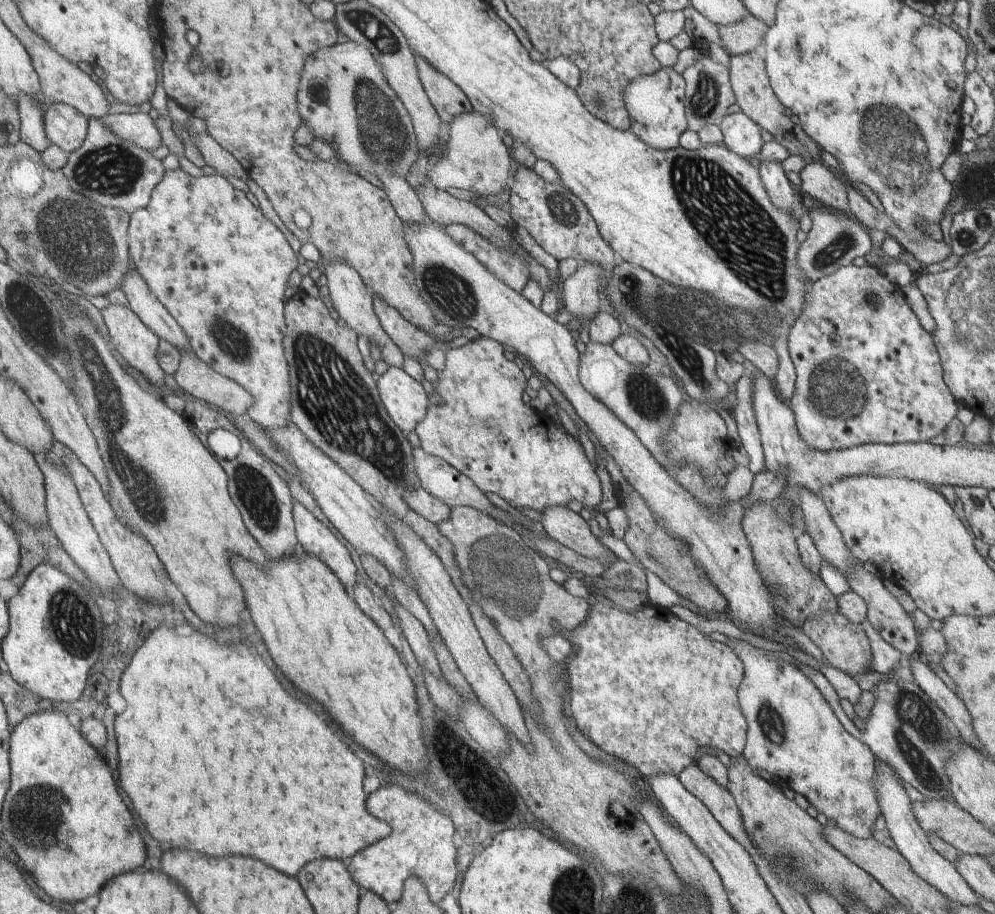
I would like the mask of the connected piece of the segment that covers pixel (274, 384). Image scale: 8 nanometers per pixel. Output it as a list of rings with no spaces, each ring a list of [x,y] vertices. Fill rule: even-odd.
[[[171,169],[165,171],[165,176],[157,184],[153,191],[152,198],[146,208],[140,208],[136,212],[131,212],[133,222],[130,223],[130,256],[134,259],[134,270],[146,282],[150,292],[160,300],[167,308],[167,311],[176,319],[176,322],[182,326],[184,334],[190,340],[190,346],[194,354],[207,364],[213,371],[222,376],[234,380],[244,388],[249,390],[254,396],[254,406],[247,412],[249,417],[266,428],[280,428],[290,423],[290,376],[288,376],[288,364],[284,356],[284,330],[288,330],[288,325],[284,322],[284,300],[286,300],[286,288],[288,288],[288,278],[296,270],[298,256],[290,248],[288,240],[284,234],[262,214],[260,207],[254,206],[244,191],[236,190],[224,175],[213,173],[212,175],[191,176],[182,169]]]

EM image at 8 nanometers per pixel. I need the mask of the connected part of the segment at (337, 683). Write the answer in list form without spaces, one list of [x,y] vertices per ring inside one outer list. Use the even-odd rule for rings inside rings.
[[[300,551],[296,556],[284,556],[280,560],[271,559],[270,564],[266,568],[257,568],[257,564],[244,560],[242,556],[233,556],[233,572],[237,576],[237,580],[241,582],[243,591],[245,592],[245,600],[247,605],[247,617],[250,617],[255,624],[255,628],[260,631],[270,656],[274,658],[276,666],[306,694],[310,694],[314,700],[322,702],[324,708],[330,712],[330,716],[342,726],[342,730],[346,734],[350,734],[360,746],[364,746],[366,750],[370,750],[372,754],[380,756],[388,767],[396,768],[400,772],[420,772],[426,768],[428,758],[424,756],[425,740],[422,738],[422,722],[418,716],[418,708],[416,708],[416,692],[414,692],[414,684],[408,676],[408,668],[402,664],[398,652],[392,648],[392,644],[384,638],[382,630],[356,606],[356,602],[346,594],[341,579],[323,560],[318,560],[316,556],[310,556]]]

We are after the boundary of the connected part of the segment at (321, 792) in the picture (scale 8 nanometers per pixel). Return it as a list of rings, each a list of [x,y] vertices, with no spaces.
[[[174,626],[156,628],[138,648],[133,662],[122,675],[120,694],[126,700],[124,712],[115,717],[118,756],[120,756],[120,784],[126,790],[132,806],[136,808],[148,832],[160,842],[162,850],[172,846],[178,848],[182,846],[182,848],[196,848],[210,856],[248,854],[266,860],[266,864],[270,864],[272,868],[278,868],[288,874],[298,874],[298,870],[314,858],[330,856],[334,860],[340,858],[341,861],[346,861],[344,860],[346,856],[352,859],[364,848],[390,836],[392,826],[366,810],[366,792],[362,788],[364,766],[362,760],[358,760],[356,754],[350,750],[346,742],[348,738],[340,732],[338,726],[334,726],[332,718],[322,710],[322,706],[314,704],[312,700],[306,704],[302,698],[294,698],[290,692],[286,692],[276,674],[256,652],[246,652],[244,656],[240,656],[238,652],[232,650],[232,646],[222,644],[220,648],[218,642],[196,630],[186,636],[178,634]]]

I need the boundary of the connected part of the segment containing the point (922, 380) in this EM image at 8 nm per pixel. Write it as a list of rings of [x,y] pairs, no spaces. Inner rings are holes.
[[[849,264],[814,282],[812,292],[802,304],[801,314],[790,327],[788,341],[790,360],[797,376],[789,407],[802,440],[812,448],[832,450],[864,443],[930,441],[942,435],[957,416],[959,404],[944,382],[933,335],[922,328],[901,288],[892,284],[876,266]],[[818,326],[820,334],[832,336],[834,352],[848,348],[848,360],[820,356],[822,352],[816,352],[816,366],[802,366],[802,340],[810,336],[818,340]]]

